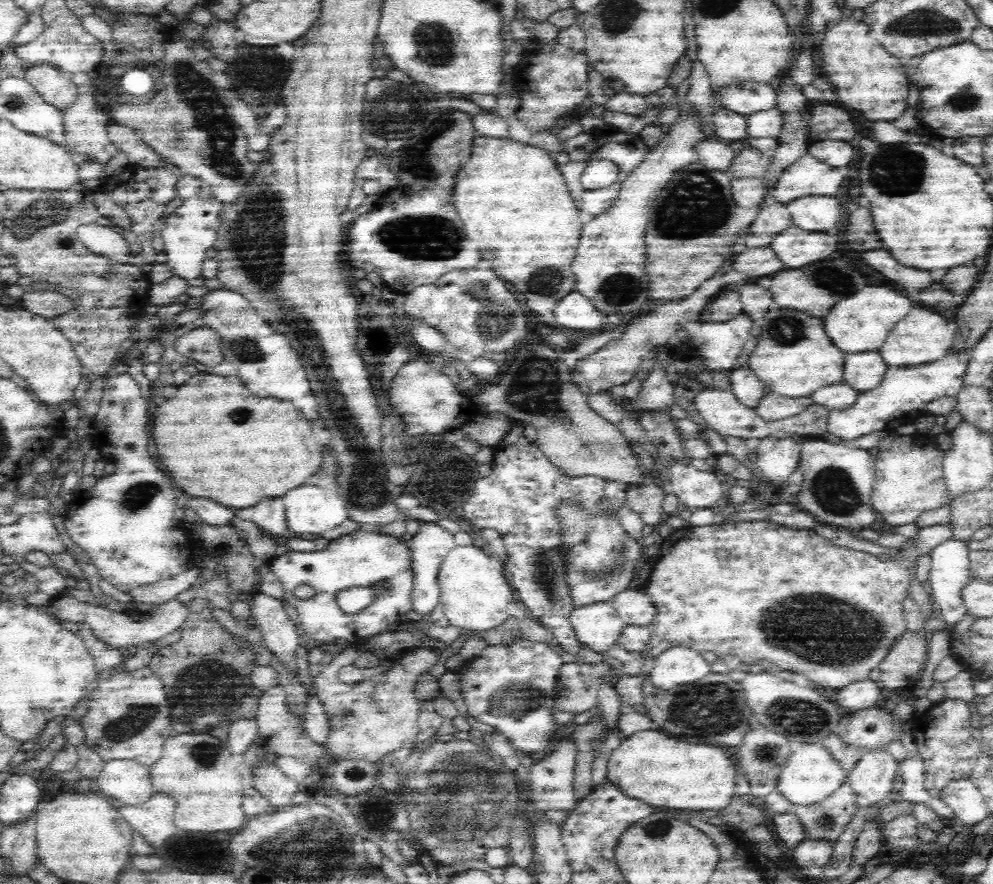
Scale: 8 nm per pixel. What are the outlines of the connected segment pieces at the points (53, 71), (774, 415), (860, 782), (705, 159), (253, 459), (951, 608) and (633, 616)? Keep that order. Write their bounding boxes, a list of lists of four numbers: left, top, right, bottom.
[[26,65,80,110],[756,390,814,422],[848,749,899,807],[696,140,735,179],[152,374,322,510],[927,539,971,628],[613,585,656,626]]

